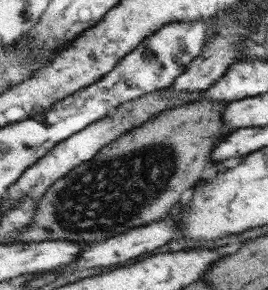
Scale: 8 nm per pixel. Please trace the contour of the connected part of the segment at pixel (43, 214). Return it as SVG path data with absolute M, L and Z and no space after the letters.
M202 98L193 103L163 111L145 124L133 128L102 148L95 157L68 172L44 194L33 224L24 228L22 242L43 240L74 240L75 242L104 242L132 228L144 227L167 217L172 209L207 174L212 152L221 139L227 139L237 128L224 124L224 112L230 102Z

